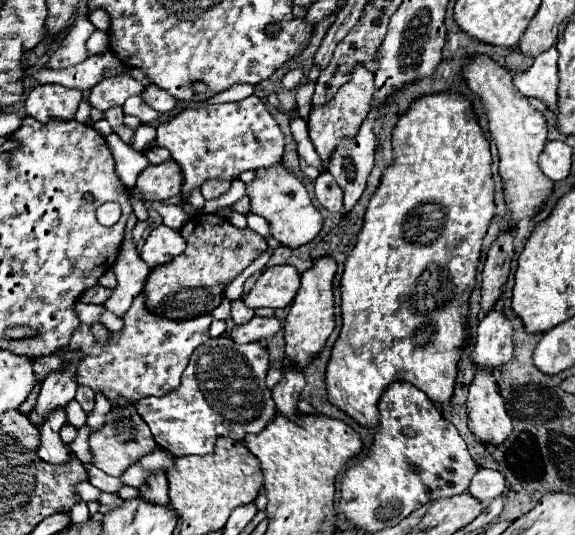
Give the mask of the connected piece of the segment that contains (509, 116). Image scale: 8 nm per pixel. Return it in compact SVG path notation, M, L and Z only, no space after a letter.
M475 56L465 64L463 78L471 92L481 96L483 106L489 116L489 132L493 142L499 148L499 174L503 178L503 192L505 192L505 204L509 210L507 228L517 230L521 220L531 220L535 214L541 212L545 202L549 200L553 192L553 180L549 180L541 168L539 168L539 154L543 152L543 146L547 142L547 122L541 112L537 112L527 96L523 96L515 84L513 76L507 68L499 66L495 60L487 56Z

